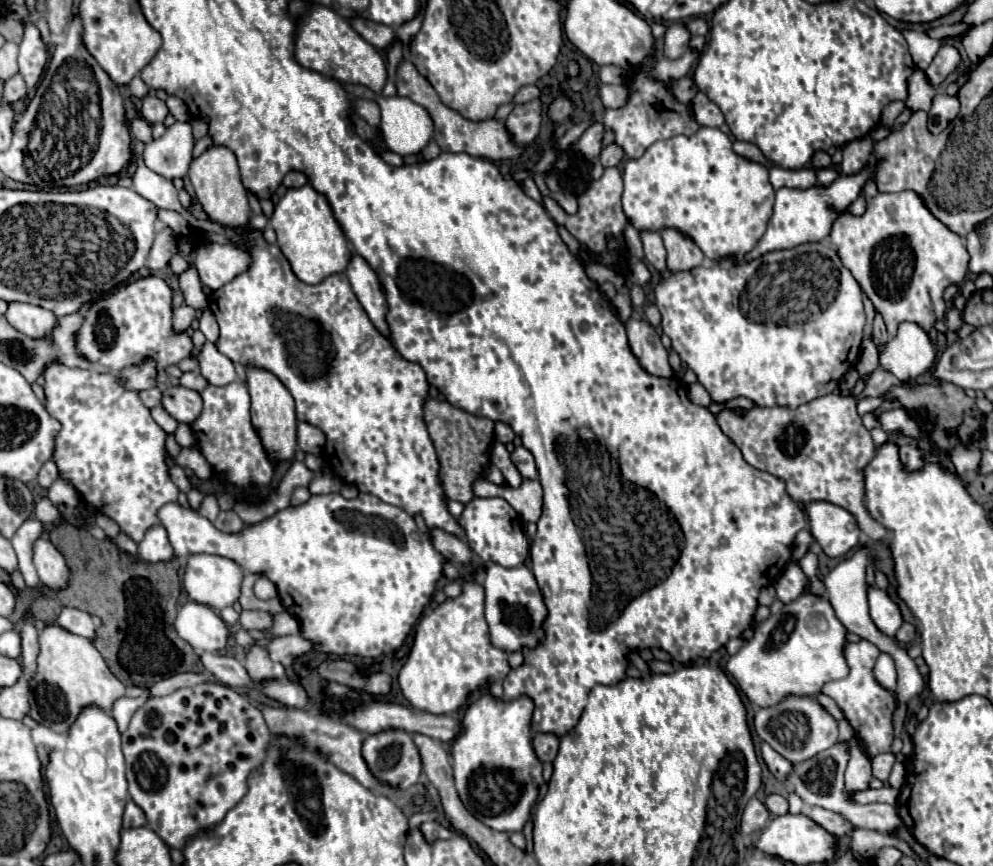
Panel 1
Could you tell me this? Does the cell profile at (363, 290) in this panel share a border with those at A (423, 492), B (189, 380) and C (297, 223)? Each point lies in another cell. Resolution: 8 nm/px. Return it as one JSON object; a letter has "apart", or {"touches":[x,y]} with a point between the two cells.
{"A":{"touches":[364,308]},"B":"apart","C":{"touches":[349,262]}}

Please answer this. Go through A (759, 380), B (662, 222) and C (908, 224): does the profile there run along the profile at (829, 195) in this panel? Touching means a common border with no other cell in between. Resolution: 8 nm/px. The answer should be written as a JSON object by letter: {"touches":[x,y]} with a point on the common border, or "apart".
{"A":{"touches":[784,249]},"B":{"touches":[765,226]},"C":{"touches":[833,222]}}

